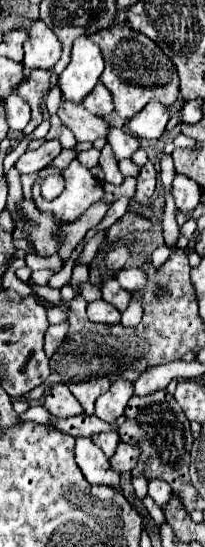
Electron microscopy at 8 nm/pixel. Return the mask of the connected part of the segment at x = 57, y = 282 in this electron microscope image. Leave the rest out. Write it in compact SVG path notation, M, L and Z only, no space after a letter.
M77 246L74 249L70 258L65 262L63 268L51 277L48 282L48 286L61 289L63 285L66 285L70 282L73 267L79 257L79 254L82 252L82 249L83 248L81 246Z

